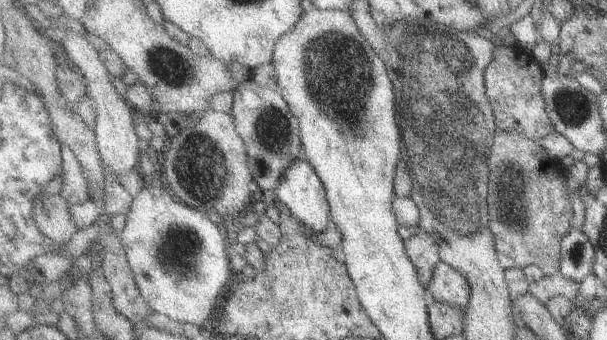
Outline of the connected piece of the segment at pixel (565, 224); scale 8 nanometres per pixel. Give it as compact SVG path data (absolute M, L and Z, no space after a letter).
M497 129L493 141L493 150L489 156L489 228L496 240L496 249L500 256L501 266L524 269L529 265L537 265L546 275L555 275L560 269L563 237L572 229L574 208L572 197L567 194L571 188L565 169L557 159L549 158L548 152L539 141L513 131Z

